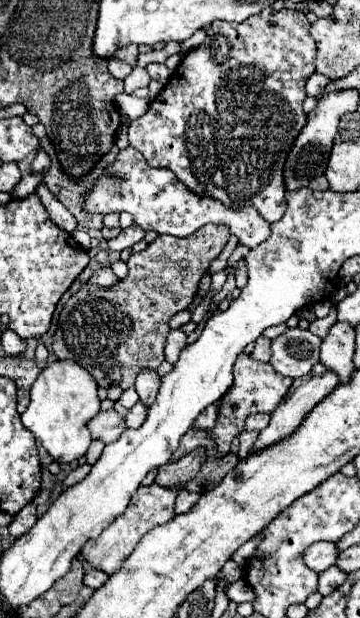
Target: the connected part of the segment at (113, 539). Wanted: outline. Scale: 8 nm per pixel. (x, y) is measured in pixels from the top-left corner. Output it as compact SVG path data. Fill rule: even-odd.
M148 485L148 487L138 487L138 491L134 493L128 509L118 517L114 519L104 531L102 535L98 535L96 539L90 539L86 541L86 545L80 549L82 557L94 567L94 569L100 569L108 575L116 573L122 563L128 559L128 555L136 549L138 541L150 531L154 529L156 525L162 525L162 523L168 523L170 519L174 519L174 501L176 501L176 491L174 489L168 489L168 487L162 487L162 485Z

